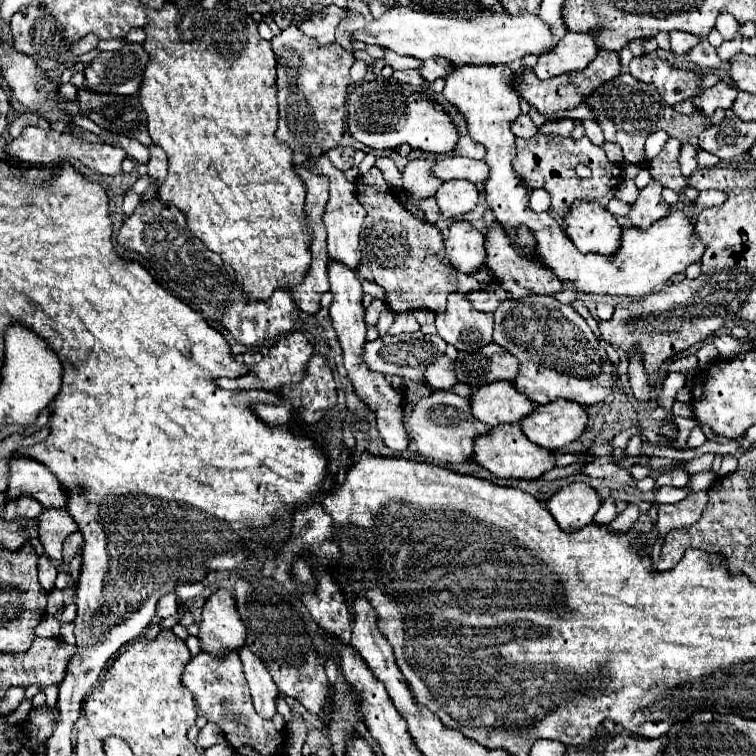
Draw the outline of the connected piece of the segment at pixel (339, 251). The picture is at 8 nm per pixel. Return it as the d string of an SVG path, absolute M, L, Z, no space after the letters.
M325 154L315 156L313 160L307 160L305 164L301 164L309 170L313 170L315 174L323 174L329 178L329 200L327 200L327 208L323 214L323 222L327 228L327 244L329 244L329 258L343 262L349 268L357 268L359 260L361 260L361 250L359 250L359 232L361 232L361 224L365 220L365 208L357 202L355 196L355 186L351 182L347 182L345 174L341 170L337 170L331 160L327 160Z

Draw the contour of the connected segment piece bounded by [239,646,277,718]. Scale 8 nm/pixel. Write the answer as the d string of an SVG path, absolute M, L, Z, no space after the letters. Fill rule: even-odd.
M245 646L239 650L239 658L243 662L243 672L247 686L251 690L251 698L255 704L255 710L263 718L275 716L275 698L277 698L277 686L273 678L269 676L265 664Z

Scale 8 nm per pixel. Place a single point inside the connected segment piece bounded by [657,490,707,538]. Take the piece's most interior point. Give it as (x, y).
(685, 513)

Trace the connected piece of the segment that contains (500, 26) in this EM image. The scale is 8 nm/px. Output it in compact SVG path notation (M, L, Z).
M407 6L389 8L379 20L369 22L365 28L349 34L351 42L377 44L381 48L393 50L401 56L413 56L419 60L443 56L451 64L507 64L515 68L515 60L525 58L527 54L545 54L551 44L549 26L537 14L495 14L491 10L481 10L477 18L455 20L447 16L438 16L431 12L415 12Z

